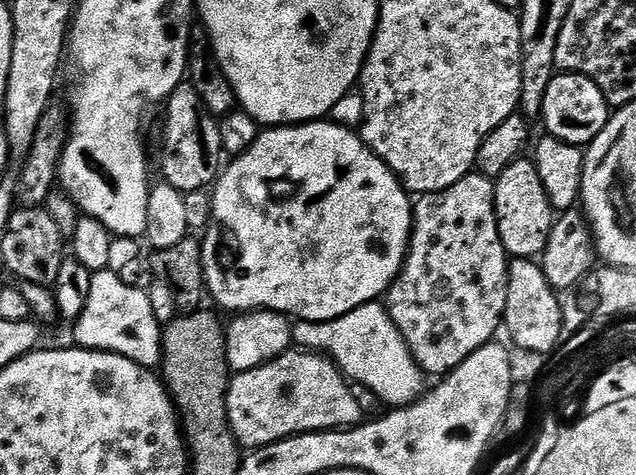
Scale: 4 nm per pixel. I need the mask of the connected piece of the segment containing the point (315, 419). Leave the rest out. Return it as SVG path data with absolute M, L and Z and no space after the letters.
M289 350L269 364L235 373L229 379L228 425L237 441L248 450L277 444L305 432L354 428L365 416L351 387L329 357L307 350Z

